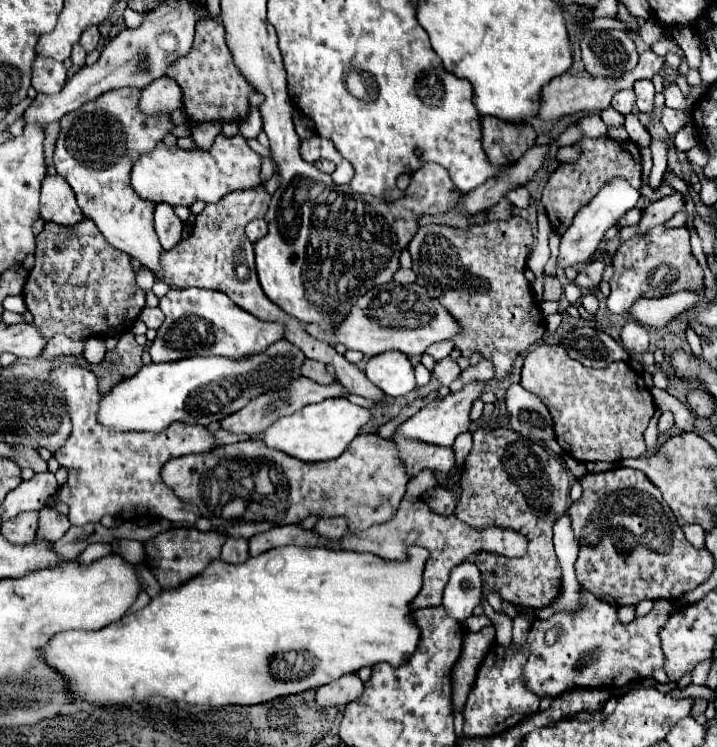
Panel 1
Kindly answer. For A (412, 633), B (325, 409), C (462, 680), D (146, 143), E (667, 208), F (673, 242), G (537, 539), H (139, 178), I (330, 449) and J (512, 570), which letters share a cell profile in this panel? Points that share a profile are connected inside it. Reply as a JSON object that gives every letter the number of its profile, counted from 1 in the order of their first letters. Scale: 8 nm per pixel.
{"A":1,"B":2,"C":3,"D":4,"E":5,"F":6,"G":7,"H":8,"I":2,"J":7}

